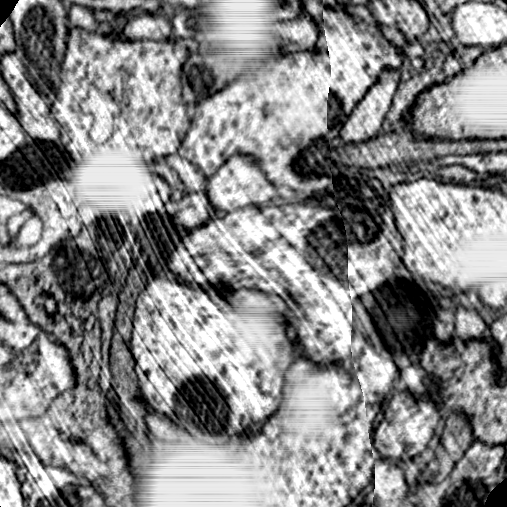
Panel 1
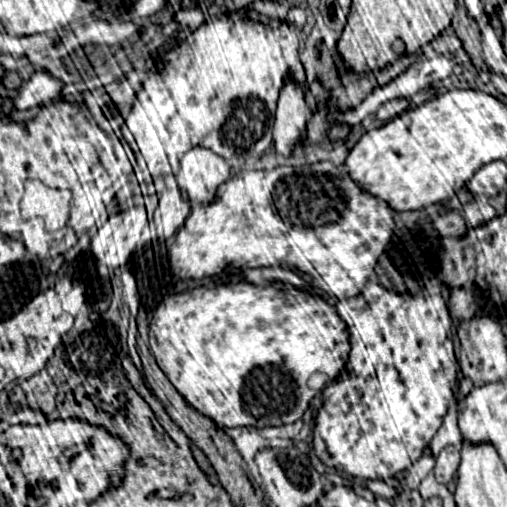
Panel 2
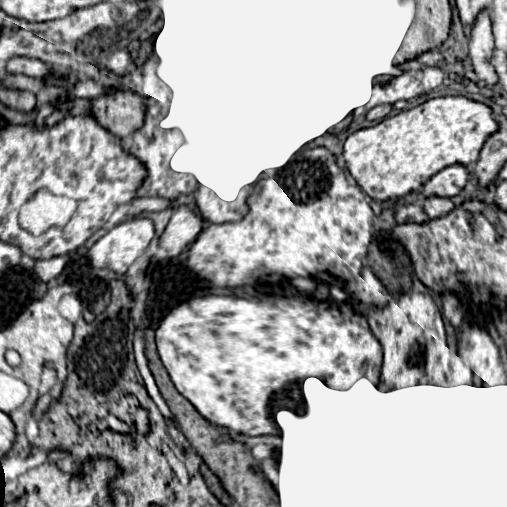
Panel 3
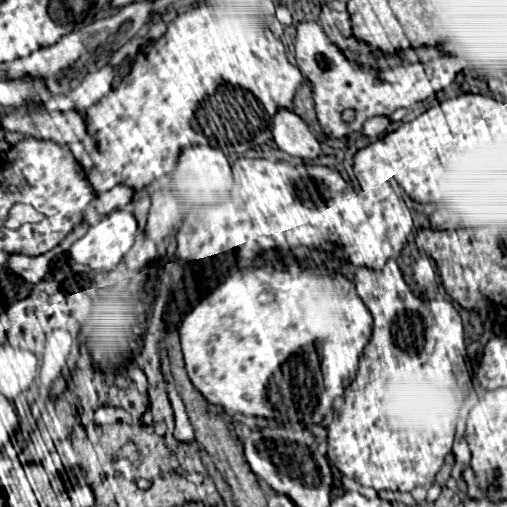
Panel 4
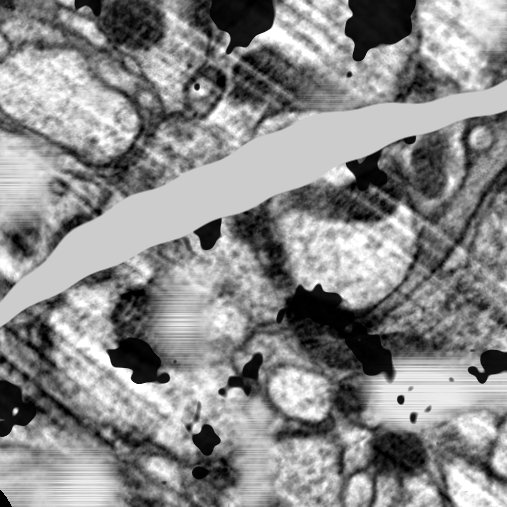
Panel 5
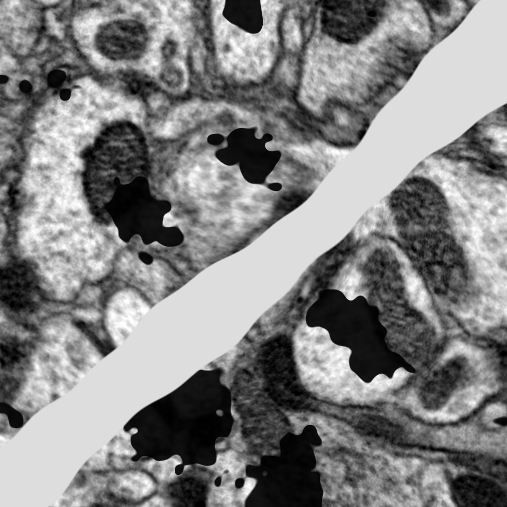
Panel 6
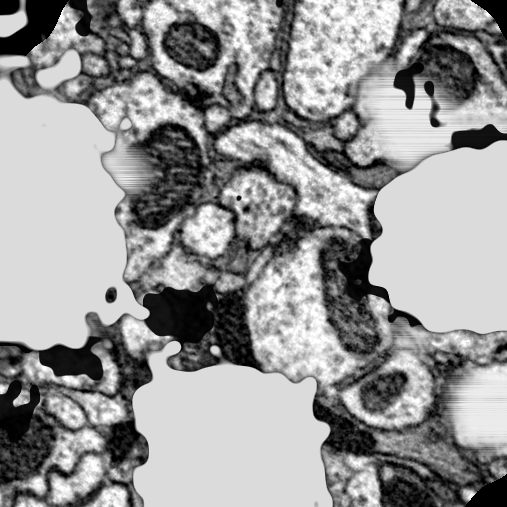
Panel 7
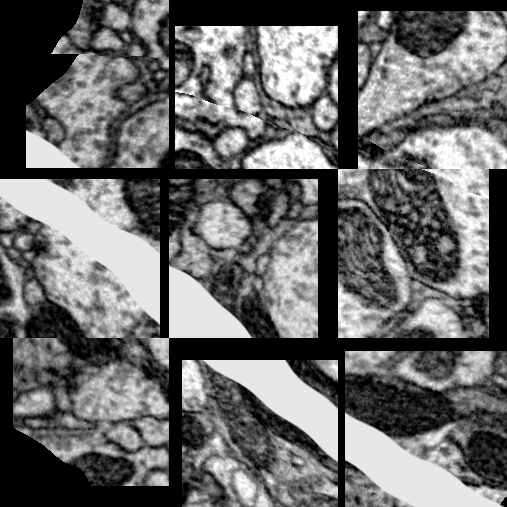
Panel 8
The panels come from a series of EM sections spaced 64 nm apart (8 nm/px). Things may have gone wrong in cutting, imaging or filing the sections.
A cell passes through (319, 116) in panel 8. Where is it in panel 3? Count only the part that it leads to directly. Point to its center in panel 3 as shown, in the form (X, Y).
(405, 213)

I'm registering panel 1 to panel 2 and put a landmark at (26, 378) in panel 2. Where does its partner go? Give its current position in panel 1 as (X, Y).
(14, 269)

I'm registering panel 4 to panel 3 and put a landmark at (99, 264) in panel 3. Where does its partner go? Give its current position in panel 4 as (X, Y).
(82, 260)

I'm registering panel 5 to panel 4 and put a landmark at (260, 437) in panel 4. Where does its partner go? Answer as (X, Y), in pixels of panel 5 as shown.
(429, 188)

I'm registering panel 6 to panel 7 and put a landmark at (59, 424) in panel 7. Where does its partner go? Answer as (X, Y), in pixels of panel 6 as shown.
(133, 496)

